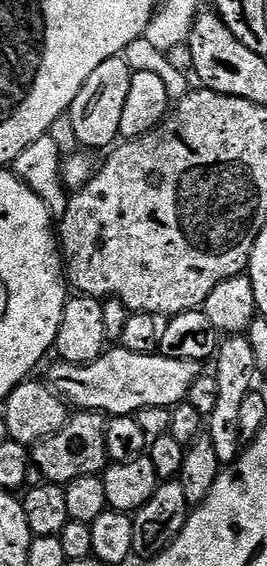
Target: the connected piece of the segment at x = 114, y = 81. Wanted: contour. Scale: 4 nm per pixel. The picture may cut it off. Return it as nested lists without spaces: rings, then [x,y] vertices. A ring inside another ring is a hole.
[[[112,56],[107,58],[107,62],[95,66],[91,78],[83,82],[83,90],[79,90],[75,102],[69,107],[67,113],[72,129],[75,130],[77,143],[82,149],[105,148],[104,150],[109,150],[118,143],[123,106],[126,105],[127,94],[130,93],[133,76],[134,71],[129,68],[126,59],[121,56]]]

